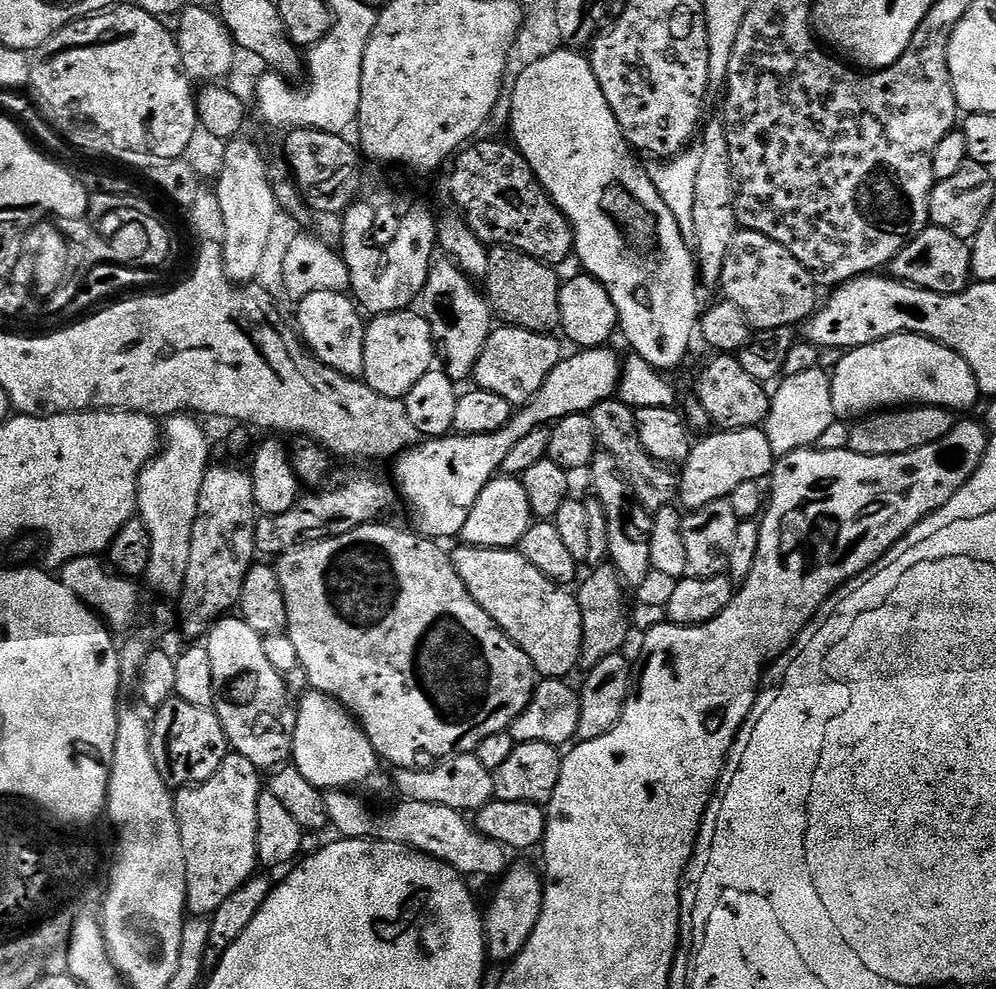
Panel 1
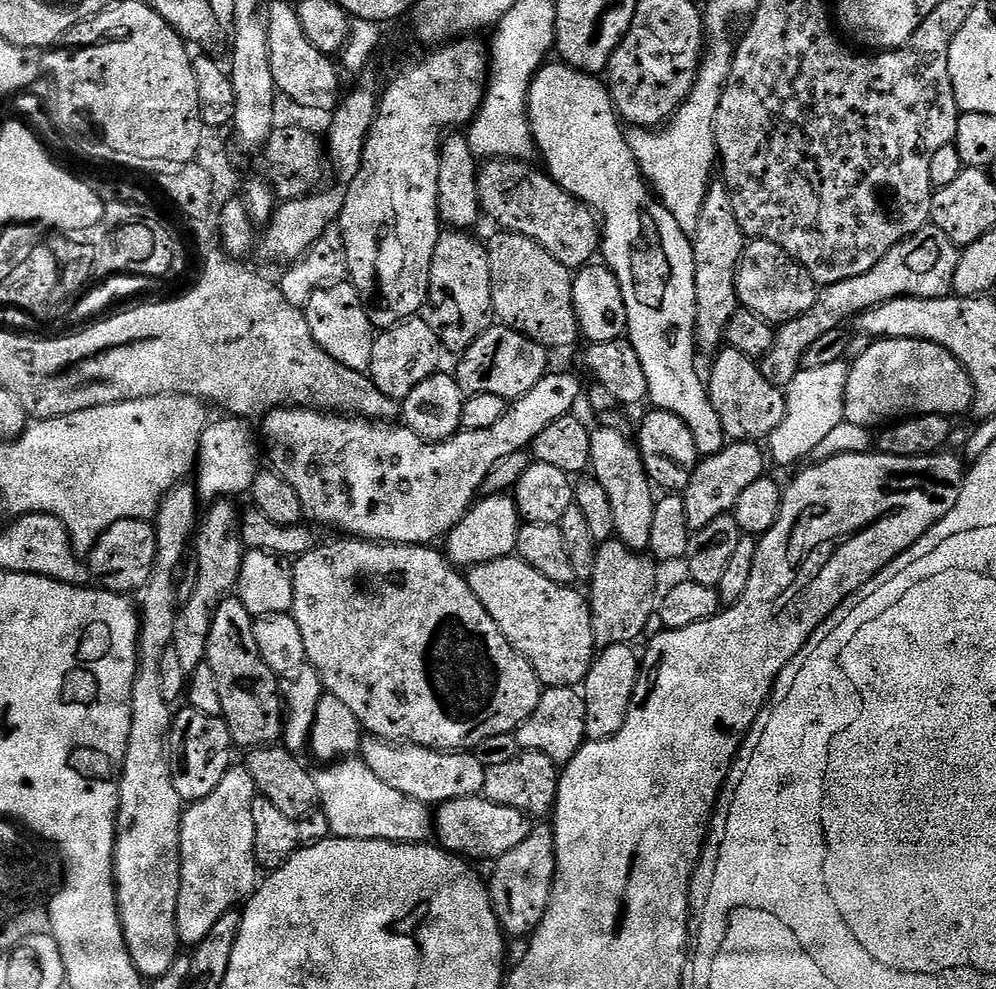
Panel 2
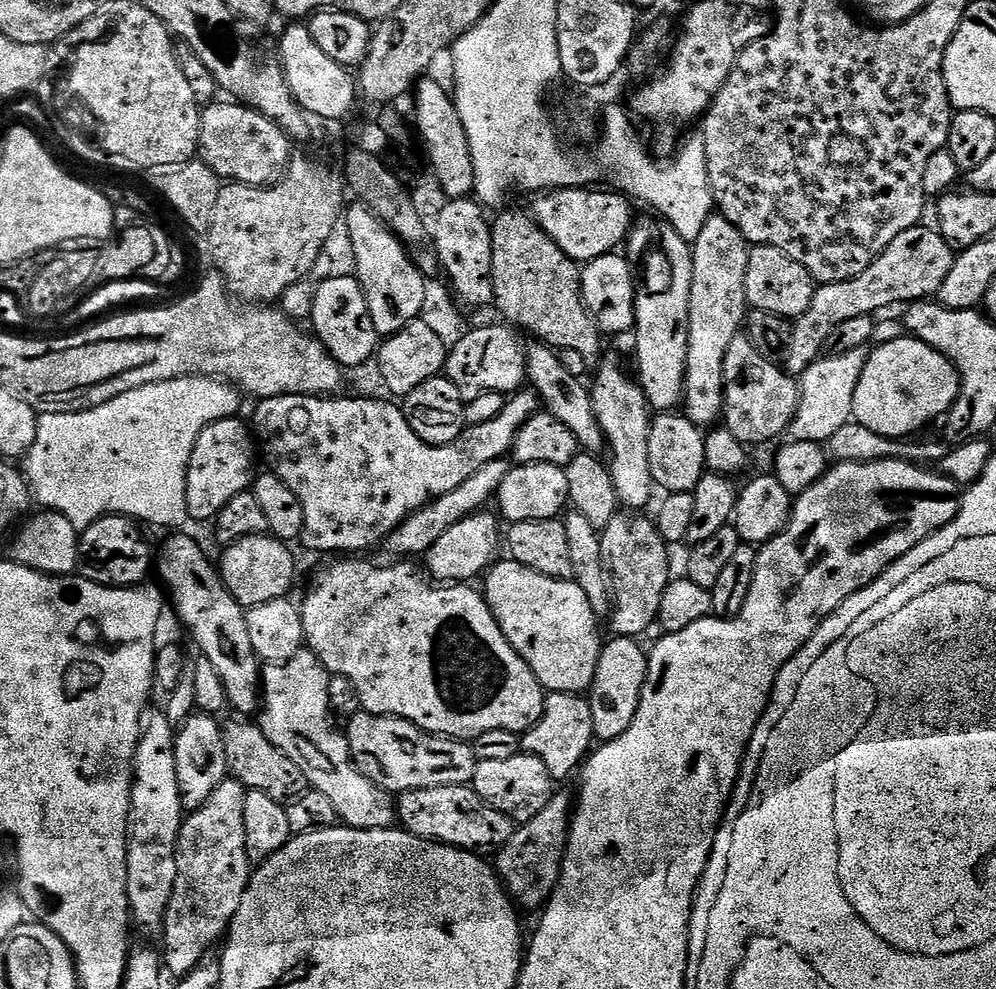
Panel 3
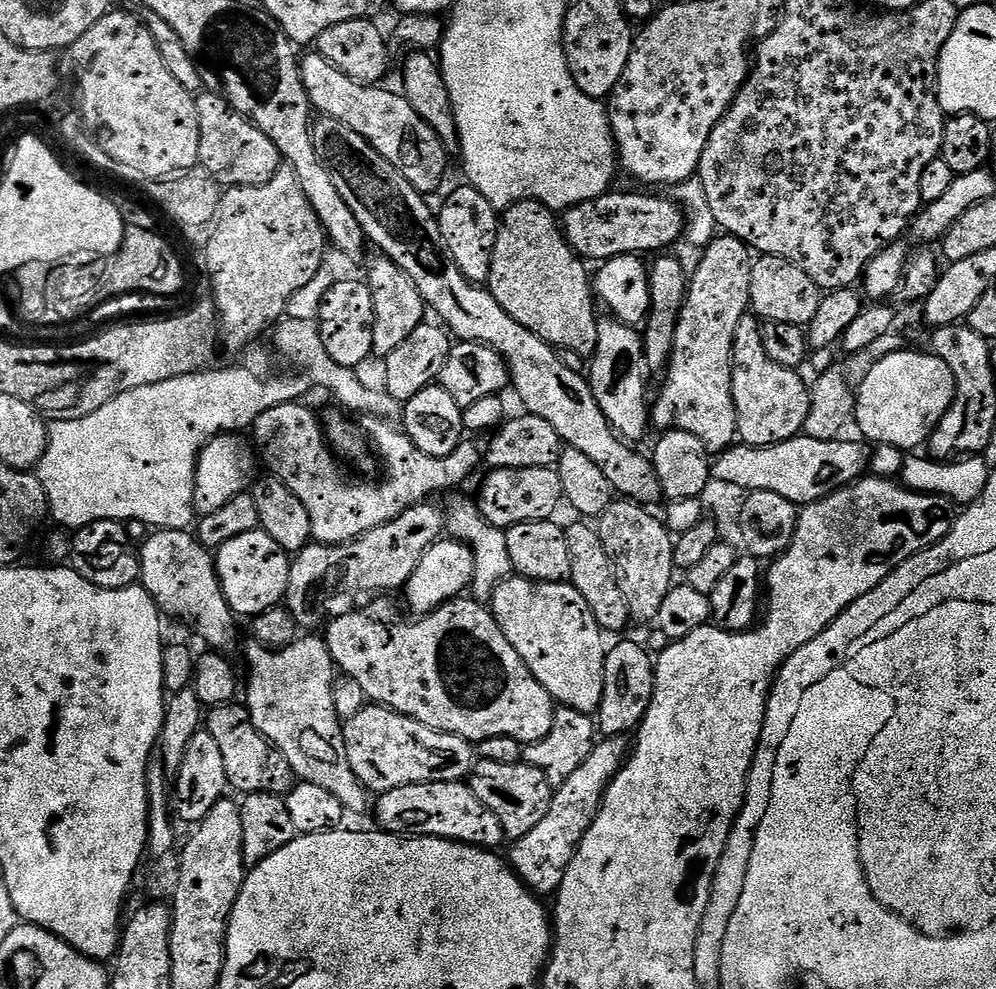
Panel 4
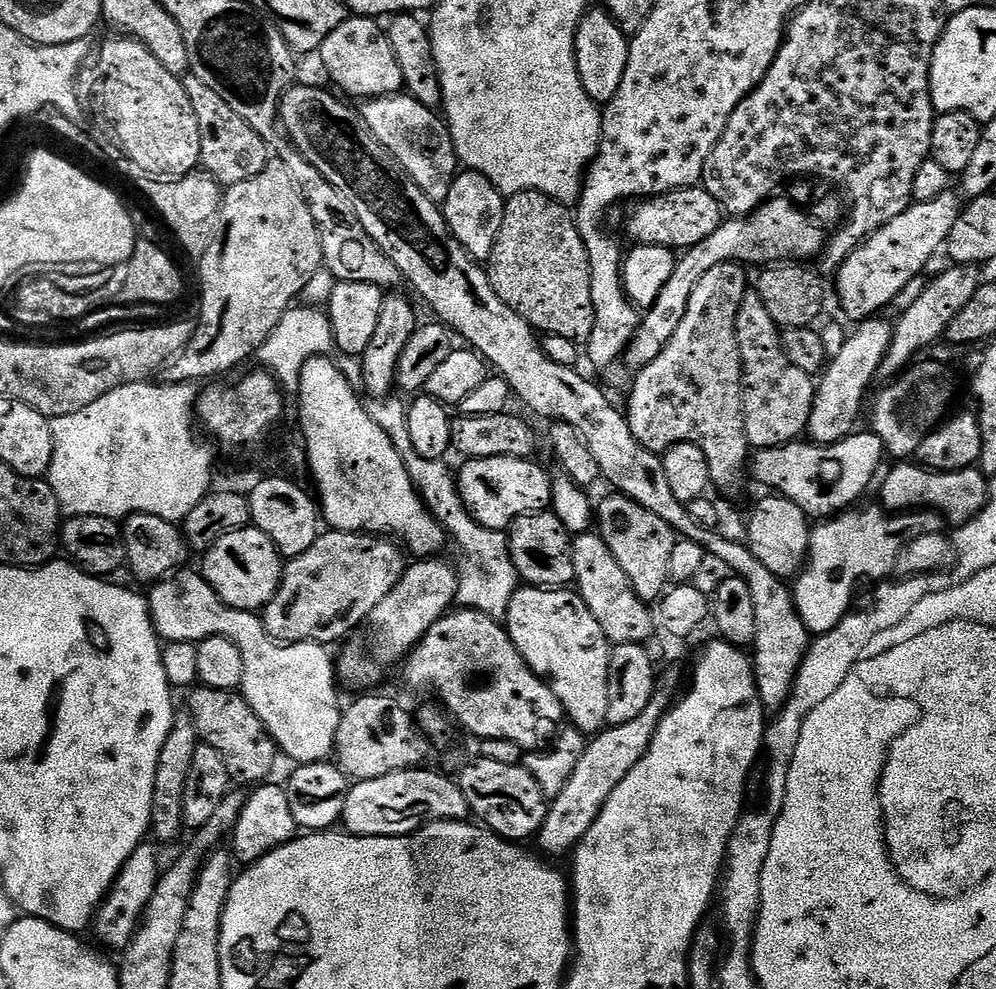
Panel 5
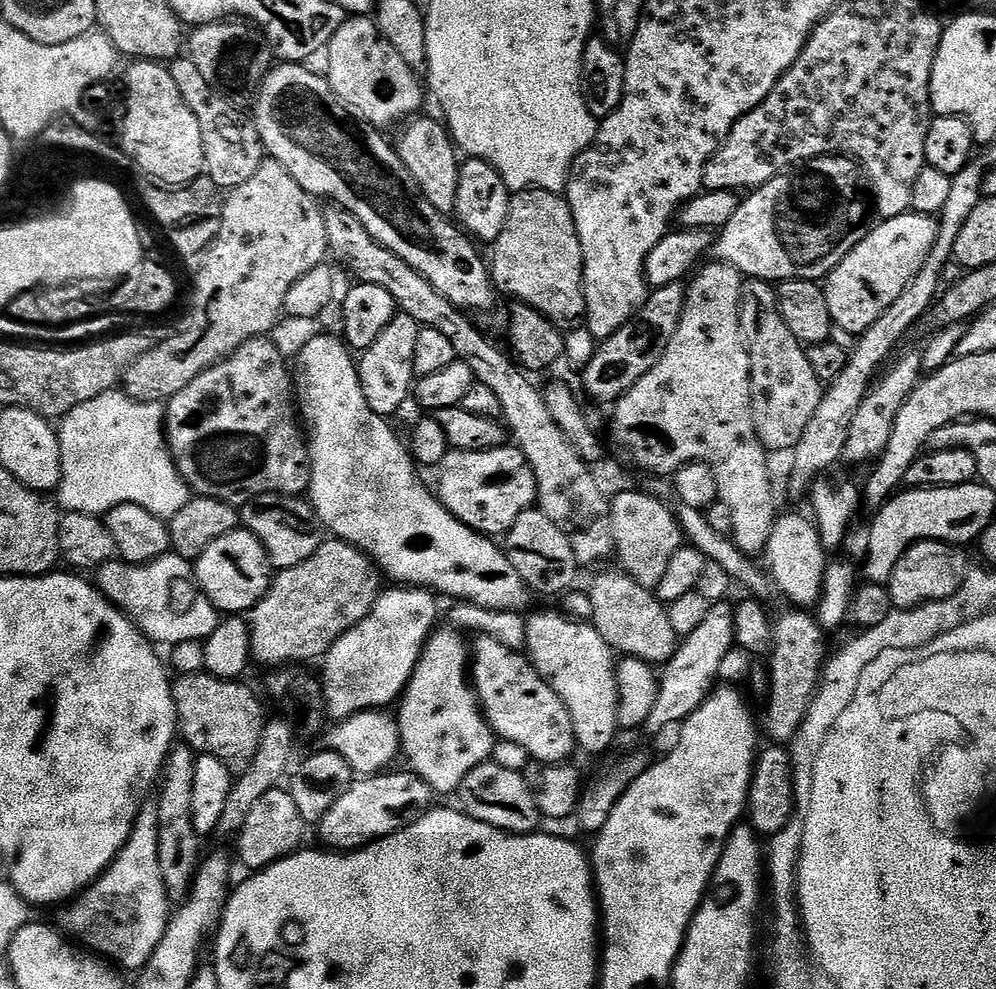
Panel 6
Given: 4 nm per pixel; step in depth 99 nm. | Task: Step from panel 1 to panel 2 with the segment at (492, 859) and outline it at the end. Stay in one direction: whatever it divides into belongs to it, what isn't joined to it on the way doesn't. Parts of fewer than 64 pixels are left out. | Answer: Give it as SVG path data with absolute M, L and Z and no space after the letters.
M359 758L329 763L315 773L319 807L330 822L332 836L342 840L393 840L419 844L433 835L429 805L418 802L392 786L386 786Z

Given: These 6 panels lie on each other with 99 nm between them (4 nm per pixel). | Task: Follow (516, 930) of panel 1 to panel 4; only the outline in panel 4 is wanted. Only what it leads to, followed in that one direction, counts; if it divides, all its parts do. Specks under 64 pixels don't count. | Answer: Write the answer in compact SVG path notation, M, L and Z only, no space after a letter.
M605 736L596 743L594 750L590 750L590 758L586 758L586 762L582 762L582 766L578 766L578 770L574 770L574 774L570 774L570 778L566 778L566 782L562 782L562 786L553 791L546 818L542 818L542 822L538 822L538 826L534 826L530 834L511 845L512 871L525 888L541 897L551 897L560 887L562 878L574 858L576 847L580 845L586 830L598 814L605 789L624 767L630 752L629 741L626 741L624 736Z

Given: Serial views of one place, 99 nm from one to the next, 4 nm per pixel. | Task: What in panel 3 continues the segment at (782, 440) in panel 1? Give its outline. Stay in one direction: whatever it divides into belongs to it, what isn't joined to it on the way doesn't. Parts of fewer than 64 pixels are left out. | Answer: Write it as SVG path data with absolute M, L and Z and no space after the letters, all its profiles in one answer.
M864 345L842 355L822 356L807 368L800 377L799 410L790 429L793 439L824 444L851 421L854 390L857 389L858 379L865 369L870 352L871 347Z

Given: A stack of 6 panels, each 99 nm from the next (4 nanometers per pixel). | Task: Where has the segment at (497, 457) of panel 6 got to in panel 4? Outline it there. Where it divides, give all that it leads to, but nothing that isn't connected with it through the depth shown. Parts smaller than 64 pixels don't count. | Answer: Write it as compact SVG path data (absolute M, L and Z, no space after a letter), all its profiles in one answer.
M493 468L487 473L480 488L478 505L481 515L503 530L531 520L550 520L557 514L556 507L564 500L560 475L550 468Z

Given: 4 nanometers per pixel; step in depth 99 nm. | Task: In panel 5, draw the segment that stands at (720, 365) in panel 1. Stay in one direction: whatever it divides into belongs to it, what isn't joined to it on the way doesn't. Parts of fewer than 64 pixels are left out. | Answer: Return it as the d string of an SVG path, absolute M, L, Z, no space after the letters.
M741 310L736 319L736 331L741 337L747 338L749 336L752 341L747 341L746 346L741 347L740 350L740 365L744 368L744 421L746 422L746 438L749 445L753 449L759 450L762 448L783 448L784 445L799 441L801 437L807 433L808 423L810 422L810 410L814 406L816 401L816 393L818 391L818 384L813 377L806 374L806 370L798 370L798 366L794 366L794 362L790 362L790 358L786 358L784 349L780 346L780 332L772 330L774 332L760 332L760 316L759 311L748 312L749 310Z

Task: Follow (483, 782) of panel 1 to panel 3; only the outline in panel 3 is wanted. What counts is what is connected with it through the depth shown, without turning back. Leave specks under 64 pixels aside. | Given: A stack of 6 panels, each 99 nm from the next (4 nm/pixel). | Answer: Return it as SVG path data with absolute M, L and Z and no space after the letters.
M363 710L357 713L348 724L348 743L352 746L357 770L366 774L366 778L370 778L370 782L374 782L376 787L385 788L389 794L399 794L410 790L426 790L434 786L471 785L478 763L471 743L449 740L446 736L433 736L430 732L423 732L409 720L399 720L397 716L375 716Z

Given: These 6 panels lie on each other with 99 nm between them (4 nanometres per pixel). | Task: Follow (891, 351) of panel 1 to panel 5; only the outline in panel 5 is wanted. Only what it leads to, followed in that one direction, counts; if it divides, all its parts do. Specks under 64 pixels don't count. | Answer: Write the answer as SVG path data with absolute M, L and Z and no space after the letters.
M917 363L909 367L907 371L884 386L888 388L882 389L877 394L873 404L871 401L872 424L870 428L878 438L882 438L885 453L889 457L915 457L918 446L924 441L925 436L941 423L942 417L949 411L947 408L952 400L952 384L948 381L947 374L944 373L947 372L945 365L925 363Z

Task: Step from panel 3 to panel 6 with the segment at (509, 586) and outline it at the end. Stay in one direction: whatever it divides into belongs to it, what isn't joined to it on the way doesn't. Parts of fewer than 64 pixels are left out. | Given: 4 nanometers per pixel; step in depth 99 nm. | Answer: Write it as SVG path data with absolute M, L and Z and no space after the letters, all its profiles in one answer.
M563 611L536 612L527 617L526 655L544 681L562 698L574 726L577 749L604 752L618 735L617 653L591 623L581 622Z

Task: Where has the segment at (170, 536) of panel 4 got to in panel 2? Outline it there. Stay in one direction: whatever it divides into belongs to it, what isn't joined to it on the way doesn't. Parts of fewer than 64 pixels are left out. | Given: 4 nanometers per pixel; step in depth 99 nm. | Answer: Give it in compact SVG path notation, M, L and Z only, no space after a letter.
M225 598L217 605L212 615L212 624L209 626L209 638L207 646L206 663L210 666L210 670L214 670L214 682L218 682L218 699L222 702L222 710L220 715L228 723L228 729L232 735L233 745L244 747L244 750L253 748L266 748L275 745L282 736L282 693L278 683L278 676L272 672L270 666L266 666L263 658L260 657L258 646L255 645L255 630L253 628L254 617L248 613L246 606L242 606L242 602L235 598Z

